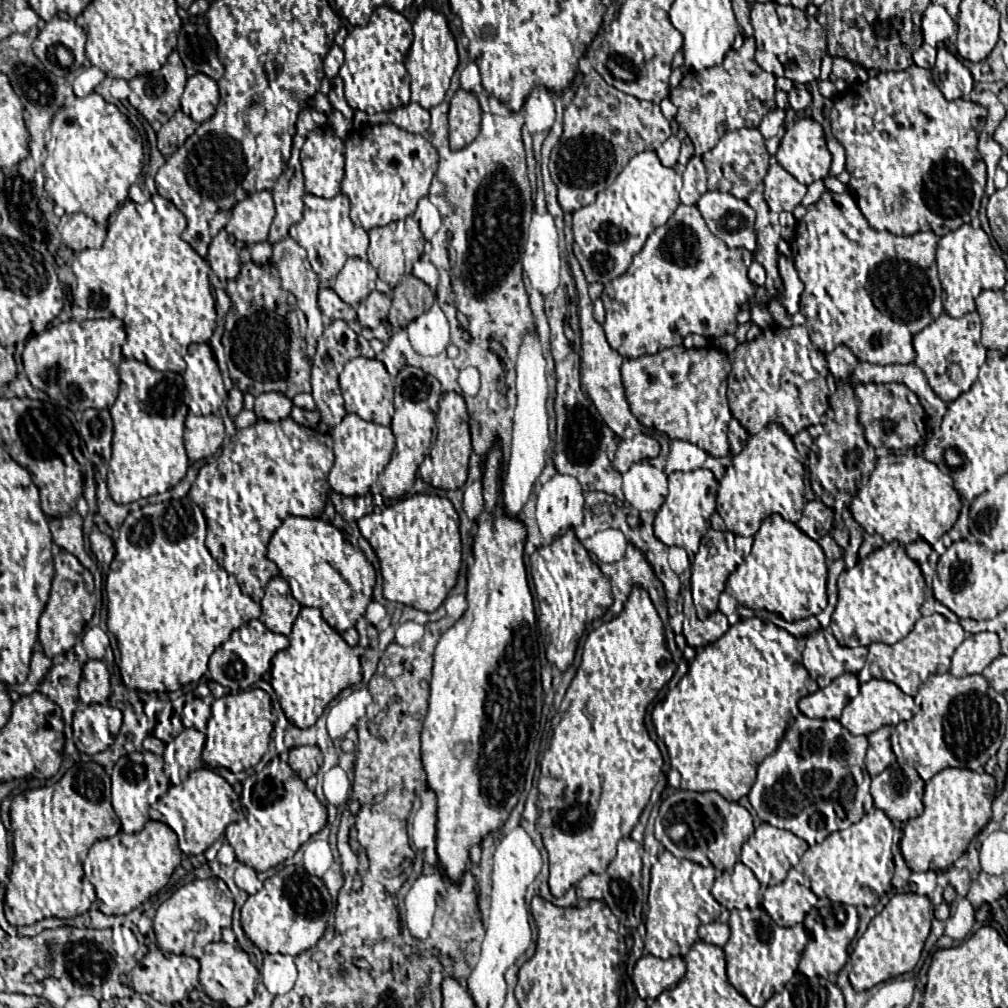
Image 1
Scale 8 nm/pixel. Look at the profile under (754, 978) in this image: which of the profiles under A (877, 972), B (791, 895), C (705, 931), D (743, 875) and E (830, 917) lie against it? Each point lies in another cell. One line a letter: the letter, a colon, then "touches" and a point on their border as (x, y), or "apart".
A: apart
B: touches (777, 923)
C: touches (729, 935)
D: touches (744, 908)
E: touches (804, 947)

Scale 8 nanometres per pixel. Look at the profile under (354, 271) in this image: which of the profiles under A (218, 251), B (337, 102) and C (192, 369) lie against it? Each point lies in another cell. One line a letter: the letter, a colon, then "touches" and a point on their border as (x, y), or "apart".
A: apart
B: apart
C: apart

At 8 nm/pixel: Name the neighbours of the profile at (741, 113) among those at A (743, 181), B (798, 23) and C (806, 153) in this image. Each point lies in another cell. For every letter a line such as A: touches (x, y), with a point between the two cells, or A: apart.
A: touches (725, 133)
B: touches (758, 62)
C: apart

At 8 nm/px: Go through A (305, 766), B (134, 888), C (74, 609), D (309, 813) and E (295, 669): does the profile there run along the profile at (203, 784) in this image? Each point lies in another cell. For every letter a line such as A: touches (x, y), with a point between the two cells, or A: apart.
A: apart
B: touches (172, 831)
C: apart
D: touches (243, 815)
E: apart

